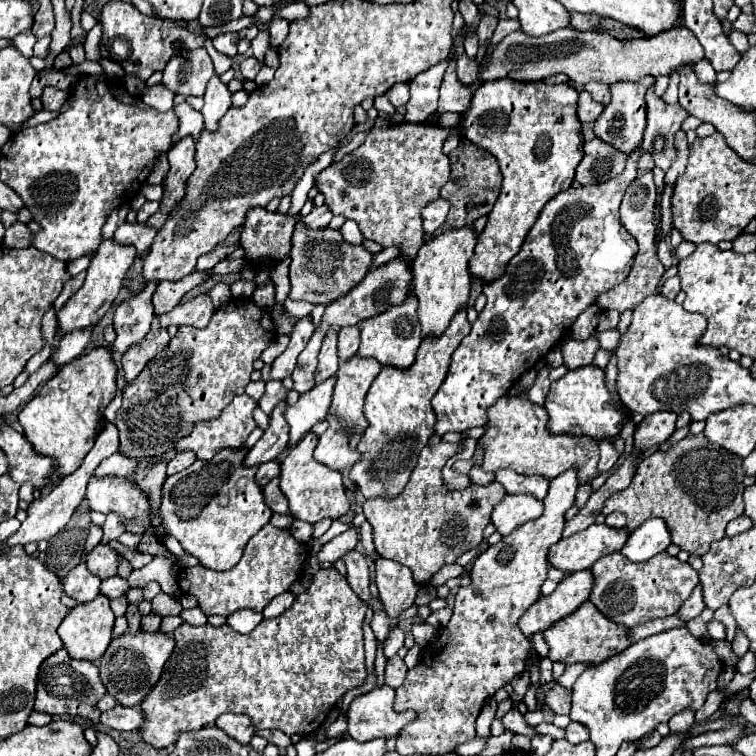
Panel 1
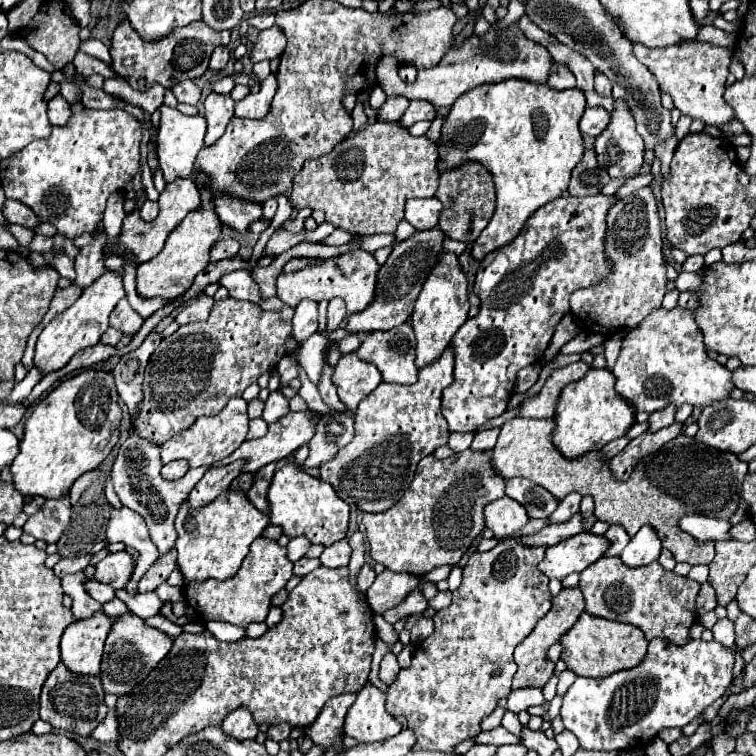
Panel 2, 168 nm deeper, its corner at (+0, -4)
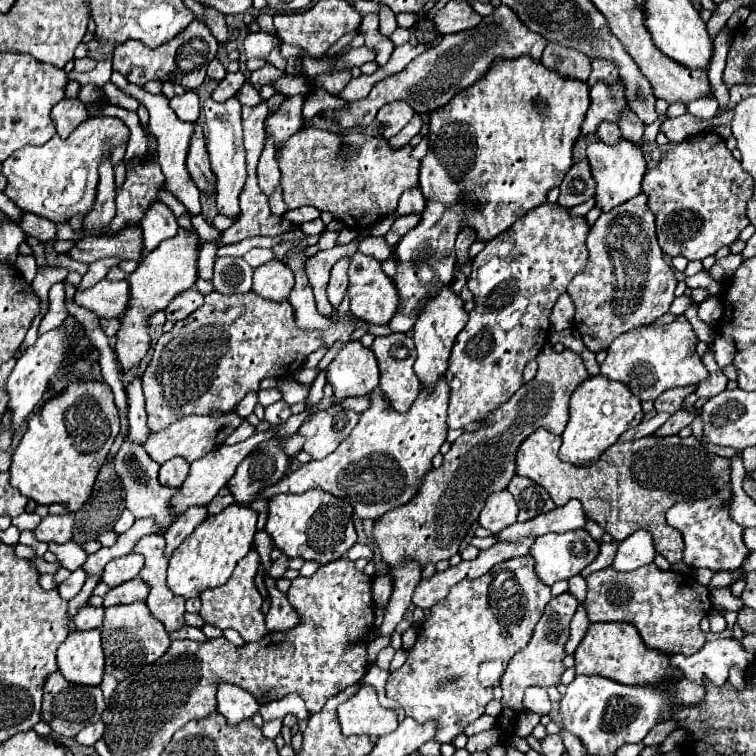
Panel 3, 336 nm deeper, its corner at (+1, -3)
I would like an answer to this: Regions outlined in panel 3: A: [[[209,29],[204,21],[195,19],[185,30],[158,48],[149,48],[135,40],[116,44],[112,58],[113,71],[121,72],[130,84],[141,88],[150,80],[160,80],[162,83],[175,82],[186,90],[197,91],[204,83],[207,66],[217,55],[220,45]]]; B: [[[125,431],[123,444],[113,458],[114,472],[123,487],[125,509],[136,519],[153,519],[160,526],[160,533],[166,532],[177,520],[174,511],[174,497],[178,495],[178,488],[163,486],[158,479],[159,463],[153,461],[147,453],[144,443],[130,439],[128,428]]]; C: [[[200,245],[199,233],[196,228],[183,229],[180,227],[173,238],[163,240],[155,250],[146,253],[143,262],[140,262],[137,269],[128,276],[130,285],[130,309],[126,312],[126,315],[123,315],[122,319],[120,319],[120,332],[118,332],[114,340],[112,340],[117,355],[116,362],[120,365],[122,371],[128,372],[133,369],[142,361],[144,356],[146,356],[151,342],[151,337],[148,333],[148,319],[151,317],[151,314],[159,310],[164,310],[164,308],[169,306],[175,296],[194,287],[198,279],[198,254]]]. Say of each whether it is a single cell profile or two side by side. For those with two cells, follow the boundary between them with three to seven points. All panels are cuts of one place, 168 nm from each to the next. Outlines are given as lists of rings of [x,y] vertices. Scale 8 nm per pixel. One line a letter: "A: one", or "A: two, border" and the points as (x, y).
A: one
B: one
C: one

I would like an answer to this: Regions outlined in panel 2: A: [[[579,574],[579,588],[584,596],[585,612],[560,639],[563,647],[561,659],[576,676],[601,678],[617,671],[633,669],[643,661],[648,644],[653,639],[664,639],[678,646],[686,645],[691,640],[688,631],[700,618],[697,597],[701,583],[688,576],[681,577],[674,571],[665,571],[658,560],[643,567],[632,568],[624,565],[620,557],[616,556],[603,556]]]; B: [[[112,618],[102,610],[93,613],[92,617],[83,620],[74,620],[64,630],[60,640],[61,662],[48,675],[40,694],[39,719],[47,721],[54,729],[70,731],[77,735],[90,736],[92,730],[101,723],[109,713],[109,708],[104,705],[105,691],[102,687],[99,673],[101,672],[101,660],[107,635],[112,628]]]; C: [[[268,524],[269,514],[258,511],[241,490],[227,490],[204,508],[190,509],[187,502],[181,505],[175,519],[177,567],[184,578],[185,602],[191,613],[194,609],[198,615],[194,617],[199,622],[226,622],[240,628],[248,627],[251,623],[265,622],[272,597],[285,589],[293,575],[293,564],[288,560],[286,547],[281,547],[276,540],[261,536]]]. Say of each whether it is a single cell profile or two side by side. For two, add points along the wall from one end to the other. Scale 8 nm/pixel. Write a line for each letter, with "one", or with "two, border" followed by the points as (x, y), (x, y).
A: two, border (584, 612), (600, 618), (618, 620), (634, 625), (641, 630), (648, 642)
B: two, border (60, 662), (72, 672), (98, 676)
C: two, border (261, 536), (249, 545), (241, 564), (231, 577), (207, 578), (190, 581), (184, 585)

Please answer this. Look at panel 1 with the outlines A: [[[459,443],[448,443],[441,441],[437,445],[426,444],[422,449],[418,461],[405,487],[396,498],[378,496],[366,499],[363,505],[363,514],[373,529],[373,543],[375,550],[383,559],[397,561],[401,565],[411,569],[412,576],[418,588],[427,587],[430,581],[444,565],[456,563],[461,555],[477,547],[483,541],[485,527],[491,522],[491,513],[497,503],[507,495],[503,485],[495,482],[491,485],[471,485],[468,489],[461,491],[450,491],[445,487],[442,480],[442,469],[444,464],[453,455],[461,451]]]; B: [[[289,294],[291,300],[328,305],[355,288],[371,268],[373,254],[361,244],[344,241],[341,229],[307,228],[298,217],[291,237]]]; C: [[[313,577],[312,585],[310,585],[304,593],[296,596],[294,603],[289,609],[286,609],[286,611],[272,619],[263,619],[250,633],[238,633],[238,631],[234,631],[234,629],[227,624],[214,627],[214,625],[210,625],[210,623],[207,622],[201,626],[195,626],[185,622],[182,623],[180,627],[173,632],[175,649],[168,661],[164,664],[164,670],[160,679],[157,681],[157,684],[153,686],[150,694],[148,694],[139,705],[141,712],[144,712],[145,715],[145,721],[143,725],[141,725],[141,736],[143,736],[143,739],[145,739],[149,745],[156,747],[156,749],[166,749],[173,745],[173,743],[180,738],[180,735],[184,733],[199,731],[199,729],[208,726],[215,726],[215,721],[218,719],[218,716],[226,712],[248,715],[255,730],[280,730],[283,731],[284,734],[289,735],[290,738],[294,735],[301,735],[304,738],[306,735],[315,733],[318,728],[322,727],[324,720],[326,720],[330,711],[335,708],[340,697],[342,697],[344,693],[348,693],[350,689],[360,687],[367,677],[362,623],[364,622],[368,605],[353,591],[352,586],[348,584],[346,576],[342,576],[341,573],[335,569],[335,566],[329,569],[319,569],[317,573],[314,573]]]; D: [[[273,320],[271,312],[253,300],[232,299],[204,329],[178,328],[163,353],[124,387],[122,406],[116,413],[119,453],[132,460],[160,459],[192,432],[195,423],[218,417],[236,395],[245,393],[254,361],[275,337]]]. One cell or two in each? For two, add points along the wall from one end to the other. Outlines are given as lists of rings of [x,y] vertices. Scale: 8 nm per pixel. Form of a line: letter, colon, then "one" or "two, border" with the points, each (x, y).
A: one
B: one
C: one
D: one

